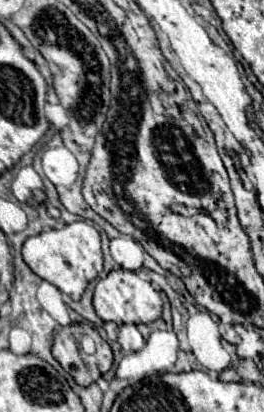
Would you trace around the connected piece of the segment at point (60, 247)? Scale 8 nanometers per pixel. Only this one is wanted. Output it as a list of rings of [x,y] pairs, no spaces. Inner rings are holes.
[[[85,221],[65,225],[63,229],[41,231],[23,243],[23,261],[31,267],[35,275],[53,283],[73,301],[79,301],[89,281],[93,281],[103,271],[101,235],[91,223]]]

